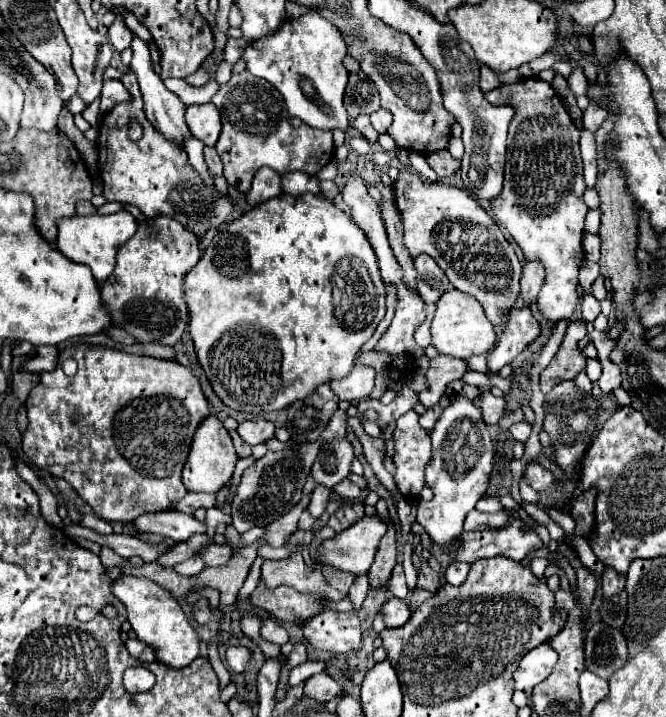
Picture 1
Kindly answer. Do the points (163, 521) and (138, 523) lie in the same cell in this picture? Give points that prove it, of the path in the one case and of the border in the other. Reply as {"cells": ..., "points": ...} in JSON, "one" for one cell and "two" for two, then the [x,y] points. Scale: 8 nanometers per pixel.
{"cells":"one","points":[[151,523]]}

